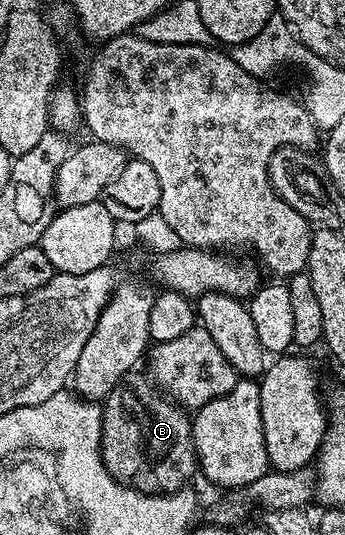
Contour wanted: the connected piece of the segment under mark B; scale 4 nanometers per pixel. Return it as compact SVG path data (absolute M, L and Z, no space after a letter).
M144 371L128 372L103 401L101 460L110 478L128 488L150 494L179 491L198 471L190 413L174 404Z

